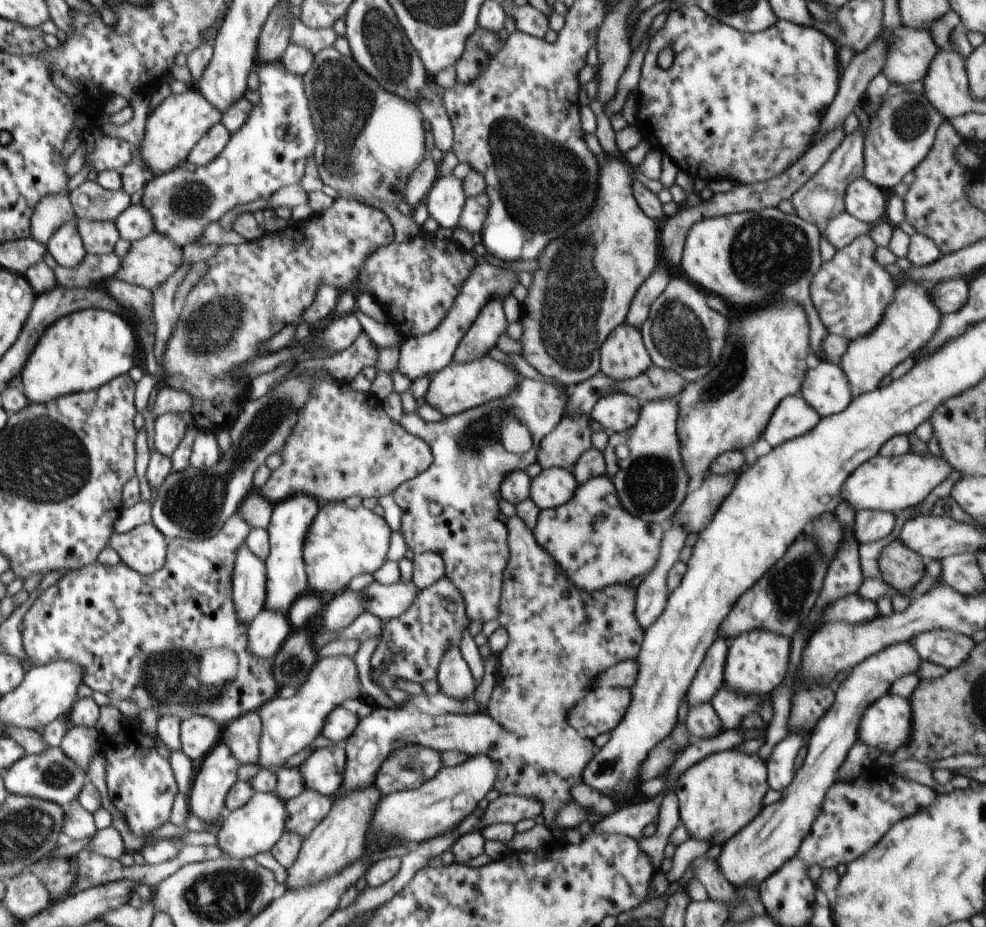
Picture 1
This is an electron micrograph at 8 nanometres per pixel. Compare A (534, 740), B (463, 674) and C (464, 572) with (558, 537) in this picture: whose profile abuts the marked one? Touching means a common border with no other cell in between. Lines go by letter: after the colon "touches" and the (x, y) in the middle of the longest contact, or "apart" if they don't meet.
A: touches (566, 573)
B: apart
C: apart

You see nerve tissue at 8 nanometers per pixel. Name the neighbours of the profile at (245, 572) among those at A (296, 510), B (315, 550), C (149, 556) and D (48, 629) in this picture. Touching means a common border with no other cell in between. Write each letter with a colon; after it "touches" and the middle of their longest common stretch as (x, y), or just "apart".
A: touches (265, 584)
B: apart
C: apart
D: touches (232, 588)

